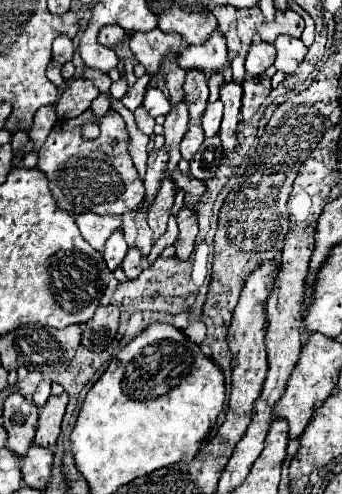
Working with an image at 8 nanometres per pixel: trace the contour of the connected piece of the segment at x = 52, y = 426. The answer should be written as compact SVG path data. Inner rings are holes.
M62 392L60 396L50 396L48 402L40 408L40 420L38 420L36 438L34 438L38 446L54 450L66 404L68 404L68 394Z

